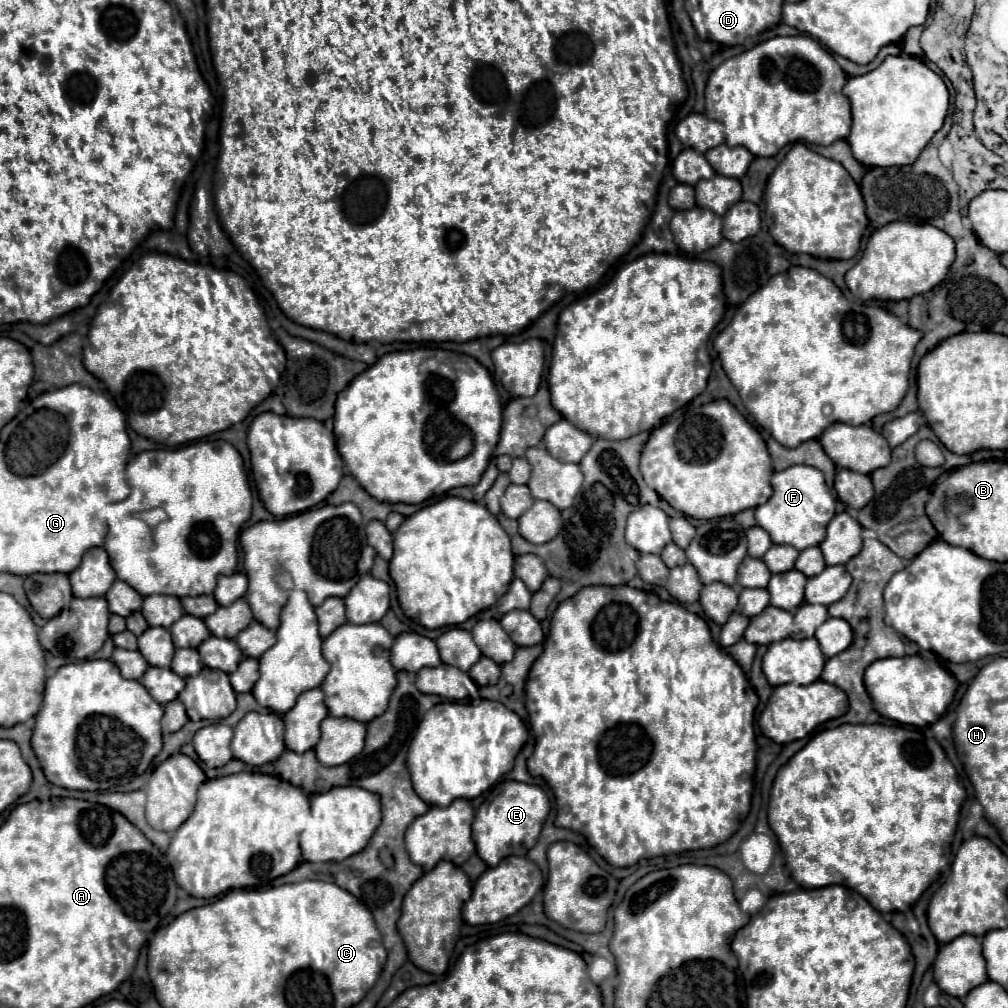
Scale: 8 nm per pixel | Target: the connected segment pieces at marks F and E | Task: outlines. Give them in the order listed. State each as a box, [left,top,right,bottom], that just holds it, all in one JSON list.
[[755,466,835,548],[471,780,549,866]]

